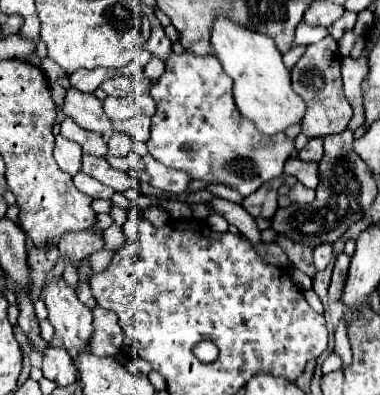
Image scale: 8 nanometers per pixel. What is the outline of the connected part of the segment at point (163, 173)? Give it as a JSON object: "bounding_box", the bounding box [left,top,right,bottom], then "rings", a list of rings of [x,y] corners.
{"bounding_box":[144,154,188,194],"rings":[[[150,154],[144,156],[146,164],[146,174],[150,176],[150,186],[162,192],[170,194],[182,194],[188,188],[188,174],[182,170],[174,170],[170,166],[162,166],[158,160],[154,160]]]}

